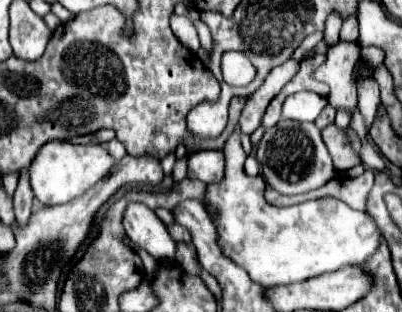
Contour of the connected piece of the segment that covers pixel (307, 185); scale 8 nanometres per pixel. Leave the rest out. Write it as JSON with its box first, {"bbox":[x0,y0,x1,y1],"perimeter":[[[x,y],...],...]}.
{"bbox":[257,120,337,194],"perimeter":[[[279,120],[273,128],[265,130],[257,148],[257,160],[261,164],[263,178],[279,194],[303,194],[321,188],[337,174],[327,146],[321,140],[321,130],[315,128],[313,122]]]}

